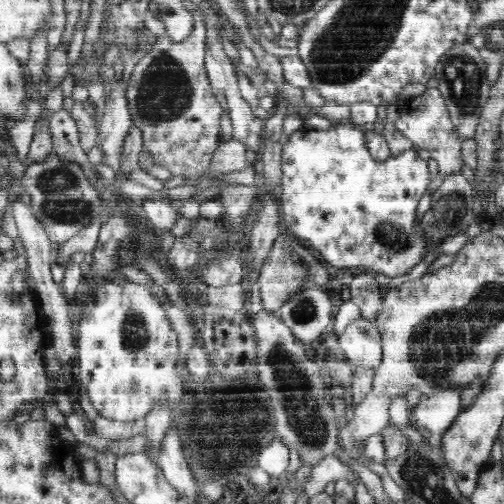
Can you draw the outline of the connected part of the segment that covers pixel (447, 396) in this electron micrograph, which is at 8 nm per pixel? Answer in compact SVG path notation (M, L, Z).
M444 389L432 394L422 394L416 408L412 408L414 421L420 427L428 427L431 437L443 435L460 412L461 391Z

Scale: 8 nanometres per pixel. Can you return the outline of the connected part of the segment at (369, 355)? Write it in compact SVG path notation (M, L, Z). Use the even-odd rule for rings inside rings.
M363 316L352 322L339 336L339 345L344 358L352 360L356 367L360 364L378 370L382 364L383 346L378 327L366 321Z

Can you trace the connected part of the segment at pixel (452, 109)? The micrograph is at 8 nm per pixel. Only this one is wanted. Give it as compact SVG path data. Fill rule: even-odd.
M468 42L456 45L440 59L434 72L434 77L439 80L437 89L446 103L446 108L450 113L457 135L462 140L474 139L480 112L486 106L491 90L486 76L487 64L482 60L482 56L478 51L478 48Z

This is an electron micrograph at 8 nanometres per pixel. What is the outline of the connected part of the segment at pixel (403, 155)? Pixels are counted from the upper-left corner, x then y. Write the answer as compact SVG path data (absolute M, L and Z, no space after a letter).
M342 121L327 130L302 126L291 134L282 150L279 209L292 236L316 248L332 267L362 269L365 273L386 274L392 279L409 273L426 254L429 238L416 230L416 208L426 194L432 176L428 161L420 158L417 150L404 150L380 161L372 158L366 143L365 132L360 127Z

